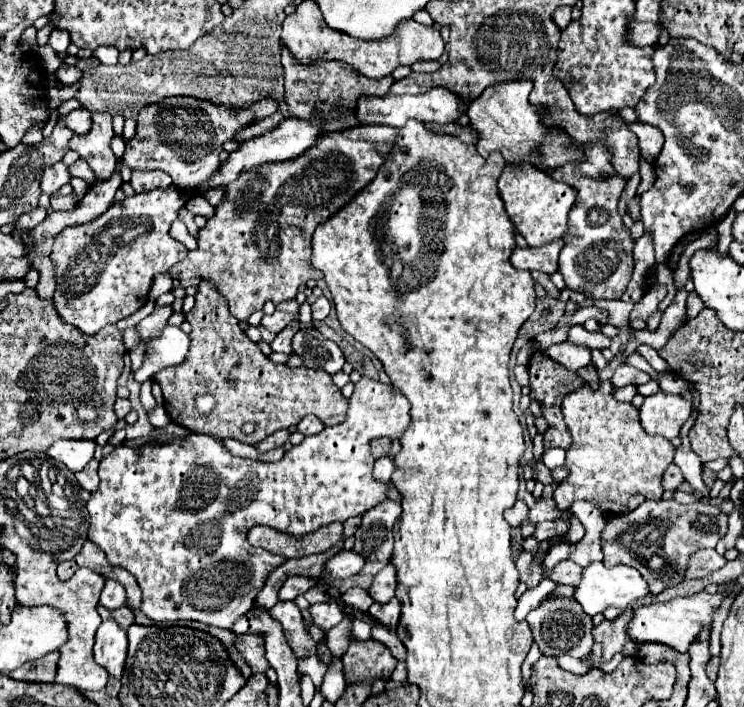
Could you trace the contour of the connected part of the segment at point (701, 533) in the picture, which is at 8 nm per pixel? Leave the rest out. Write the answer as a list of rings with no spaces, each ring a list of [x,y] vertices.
[[[643,501],[637,509],[625,515],[605,517],[601,547],[605,553],[603,565],[631,565],[649,583],[651,593],[661,593],[683,579],[687,559],[697,549],[713,547],[727,533],[727,515],[719,507],[697,501],[691,505],[669,501]]]

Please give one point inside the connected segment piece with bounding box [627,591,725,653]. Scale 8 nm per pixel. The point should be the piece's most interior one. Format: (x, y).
(677, 623)

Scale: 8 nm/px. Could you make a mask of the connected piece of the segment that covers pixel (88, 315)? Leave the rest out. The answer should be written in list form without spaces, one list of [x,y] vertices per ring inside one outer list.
[[[171,187],[171,189],[167,189],[167,191],[163,191],[163,189],[153,189],[153,191],[147,191],[147,193],[135,193],[133,197],[125,197],[121,203],[113,203],[103,215],[99,215],[99,219],[95,219],[95,221],[91,221],[91,223],[83,223],[83,225],[75,225],[75,227],[63,229],[63,231],[55,237],[53,251],[51,251],[51,261],[55,263],[55,281],[57,281],[53,303],[55,303],[55,311],[59,313],[59,317],[61,317],[65,323],[71,323],[71,325],[79,327],[83,333],[93,335],[93,333],[97,333],[99,329],[103,329],[105,325],[117,323],[119,319],[125,319],[125,317],[133,315],[137,309],[141,309],[141,307],[147,303],[147,295],[149,295],[153,277],[155,277],[157,273],[167,273],[167,271],[171,269],[171,265],[175,265],[177,261],[181,261],[181,259],[187,255],[187,247],[169,235],[169,227],[171,227],[171,223],[177,219],[177,213],[179,213],[179,209],[181,209],[185,203],[187,203],[187,197],[181,195],[175,187]]]

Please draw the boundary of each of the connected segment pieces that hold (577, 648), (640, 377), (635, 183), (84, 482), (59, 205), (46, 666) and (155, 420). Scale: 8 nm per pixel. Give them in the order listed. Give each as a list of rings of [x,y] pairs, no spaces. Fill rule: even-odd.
[[[551,597],[551,599],[541,601],[541,605],[527,615],[527,623],[529,623],[529,627],[533,631],[533,639],[539,645],[543,655],[553,655],[553,657],[571,655],[575,659],[583,659],[587,653],[591,653],[593,621],[581,609],[581,605],[575,603],[573,599]]]
[[[621,365],[621,367],[615,369],[615,373],[611,377],[611,383],[615,387],[625,387],[625,385],[631,385],[631,383],[633,385],[641,385],[641,383],[647,383],[649,379],[651,379],[649,373],[639,371],[639,369],[631,367],[631,365]]]
[[[636,173],[627,182],[625,190],[623,190],[623,193],[618,204],[618,211],[619,213],[621,213],[621,215],[626,214],[628,201],[631,197],[634,197],[637,194],[637,188],[639,186],[640,180],[640,174]]]
[[[93,459],[83,471],[79,471],[77,473],[77,477],[79,477],[79,485],[83,487],[83,489],[87,489],[87,491],[95,491],[97,489],[97,485],[99,485],[99,477],[97,477],[97,461]]]
[[[75,193],[67,196],[51,195],[50,198],[51,209],[53,211],[73,211],[75,207],[79,207],[81,199],[77,199]]]
[[[59,651],[35,659],[31,663],[25,663],[21,669],[15,669],[9,673],[9,677],[17,681],[31,681],[31,683],[53,683],[55,673],[57,673],[57,661],[59,661]]]
[[[155,407],[155,411],[149,413],[149,419],[151,419],[151,425],[153,427],[167,427],[171,423],[165,407]]]

